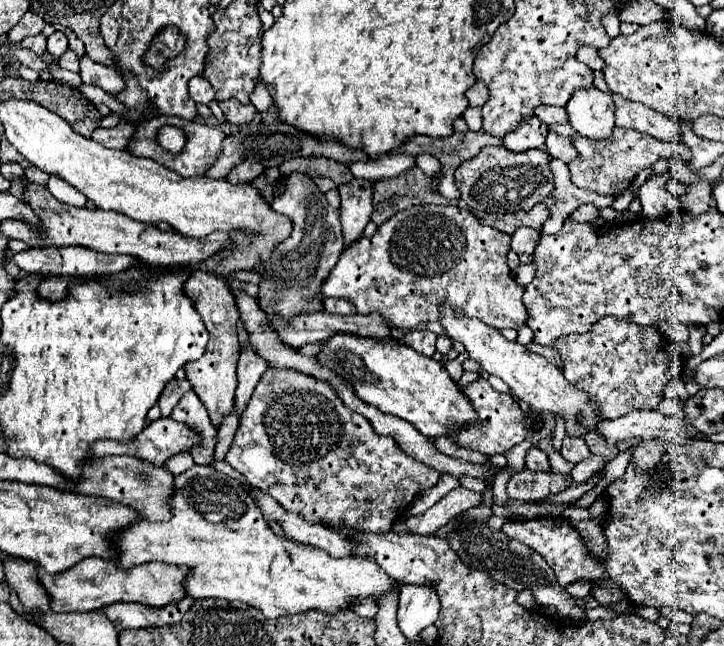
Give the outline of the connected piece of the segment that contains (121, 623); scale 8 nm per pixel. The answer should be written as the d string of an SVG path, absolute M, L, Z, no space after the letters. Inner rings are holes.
M183 597L183 601L167 605L167 609L147 609L145 605L117 603L107 605L103 611L117 629L137 629L137 627L175 625L183 619L183 615L191 609L193 603L195 603L193 597Z

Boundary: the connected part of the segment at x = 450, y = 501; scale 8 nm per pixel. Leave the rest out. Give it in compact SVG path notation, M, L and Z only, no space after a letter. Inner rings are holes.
M457 487L457 489L449 491L439 503L435 503L425 513L421 513L417 517L413 517L413 515L405 517L405 523L407 523L407 529L415 535L431 535L439 527L443 527L447 521L457 517L459 513L463 513L469 507L475 507L479 503L481 503L481 493Z

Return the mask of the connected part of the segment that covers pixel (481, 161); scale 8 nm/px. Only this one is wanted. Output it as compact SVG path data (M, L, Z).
M483 147L477 157L463 161L463 165L459 165L459 169L455 171L457 187L463 193L461 199L471 207L475 215L531 209L533 205L545 201L545 197L549 197L555 189L547 161L549 155L539 149L527 153L511 153L505 147Z

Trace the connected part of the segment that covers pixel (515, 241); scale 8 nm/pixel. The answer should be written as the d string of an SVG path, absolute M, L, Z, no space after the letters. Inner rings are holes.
M517 229L511 237L511 249L515 253L533 253L535 251L535 245L539 243L539 233L535 229Z

